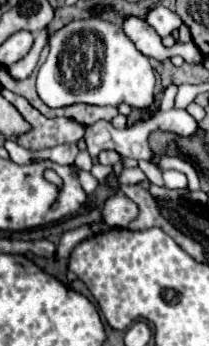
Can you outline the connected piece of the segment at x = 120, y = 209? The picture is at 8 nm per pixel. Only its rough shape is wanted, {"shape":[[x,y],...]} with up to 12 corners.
{"shape":[[127,195],[105,201],[103,221],[109,227],[127,227],[139,207]]}

